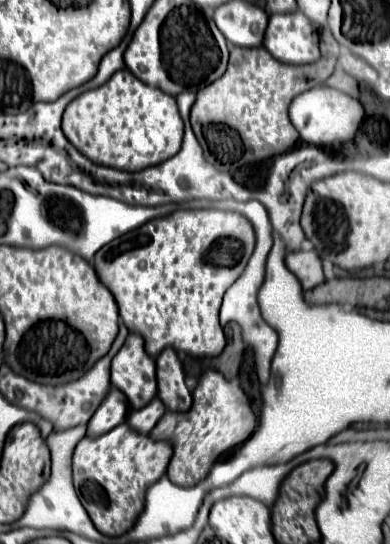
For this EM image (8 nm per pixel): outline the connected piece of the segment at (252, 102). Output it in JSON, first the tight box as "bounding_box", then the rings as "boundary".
{"bounding_box":[191,47,335,163],"boundary":[[[233,47],[227,71],[217,81],[197,93],[197,101],[191,109],[193,131],[197,133],[197,137],[203,137],[203,127],[207,127],[209,123],[223,123],[235,129],[243,141],[241,161],[245,163],[257,163],[287,153],[299,141],[299,133],[297,129],[293,129],[287,117],[289,103],[299,93],[323,85],[333,73],[333,69],[335,57],[327,55],[311,65],[287,65],[273,59],[265,47]]]}

